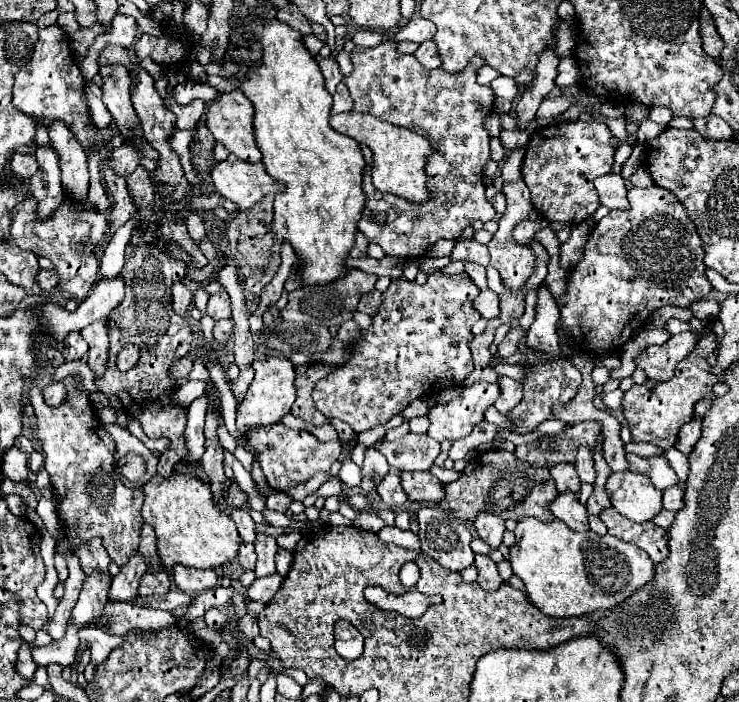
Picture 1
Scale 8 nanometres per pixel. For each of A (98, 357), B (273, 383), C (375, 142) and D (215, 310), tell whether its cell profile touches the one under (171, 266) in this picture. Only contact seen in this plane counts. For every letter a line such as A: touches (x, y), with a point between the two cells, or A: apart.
A: touches (108, 350)
B: apart
C: apart
D: apart

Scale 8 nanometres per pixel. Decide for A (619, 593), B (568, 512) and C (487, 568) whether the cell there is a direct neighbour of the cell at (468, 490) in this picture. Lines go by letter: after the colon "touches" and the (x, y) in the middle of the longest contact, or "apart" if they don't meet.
A: touches (536, 518)
B: touches (549, 507)
C: apart

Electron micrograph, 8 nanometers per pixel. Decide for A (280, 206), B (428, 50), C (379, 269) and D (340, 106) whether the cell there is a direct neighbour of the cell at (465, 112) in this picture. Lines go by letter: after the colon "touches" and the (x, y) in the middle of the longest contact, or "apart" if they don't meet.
A: touches (365, 203)
B: touches (423, 65)
C: touches (395, 256)
D: touches (349, 93)

